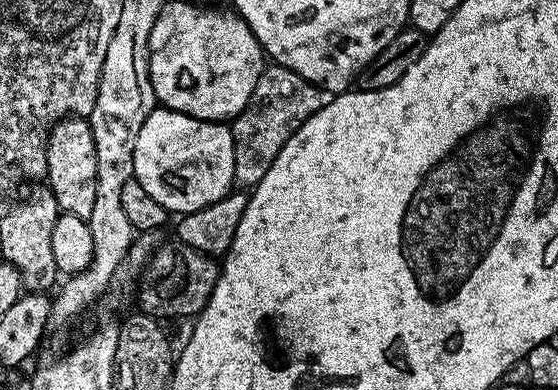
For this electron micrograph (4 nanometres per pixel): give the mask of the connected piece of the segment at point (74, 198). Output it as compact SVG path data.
M71 116L50 127L50 137L46 140L45 181L61 213L90 219L96 205L96 140L85 117Z

